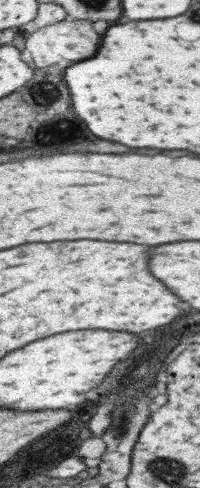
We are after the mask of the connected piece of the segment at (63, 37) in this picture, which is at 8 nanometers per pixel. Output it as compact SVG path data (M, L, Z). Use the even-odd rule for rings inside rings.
M65 17L63 20L45 25L43 28L33 31L25 38L25 49L30 54L32 63L36 68L52 67L60 61L80 61L92 57L98 49L100 37L94 33L92 22Z

